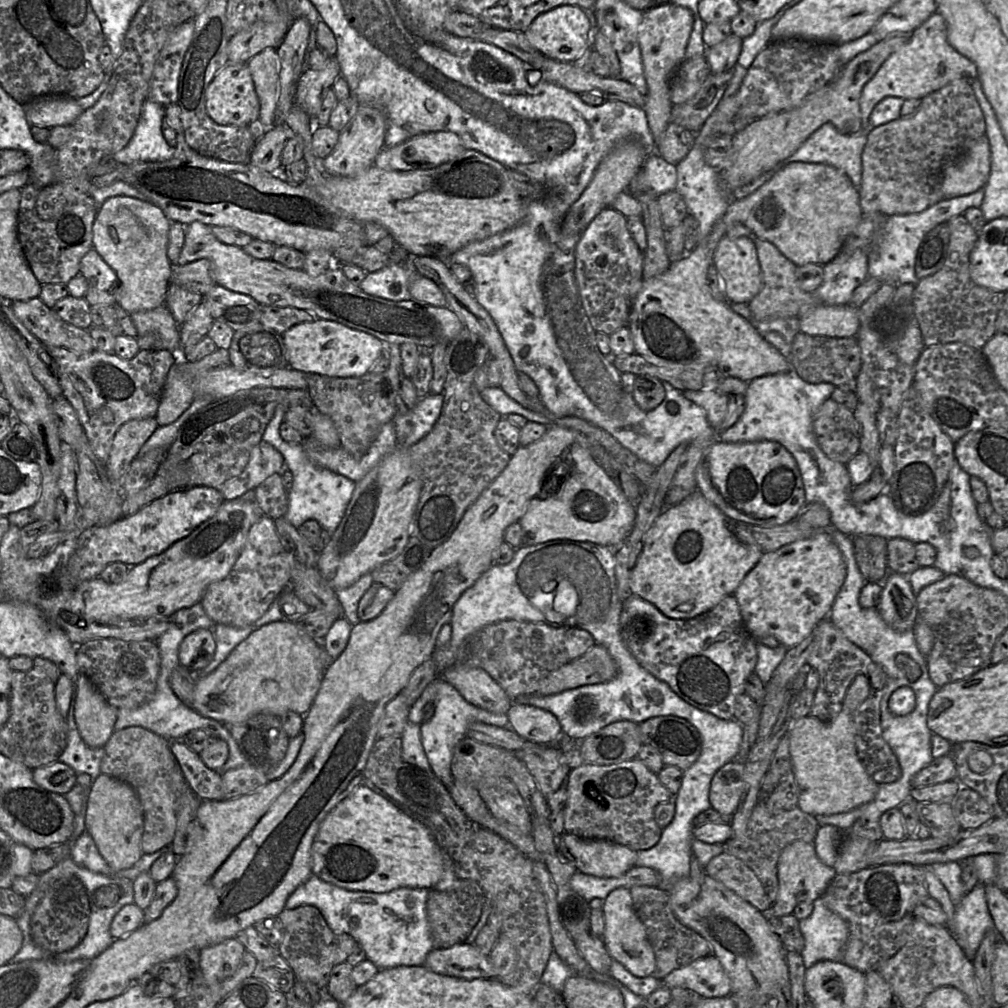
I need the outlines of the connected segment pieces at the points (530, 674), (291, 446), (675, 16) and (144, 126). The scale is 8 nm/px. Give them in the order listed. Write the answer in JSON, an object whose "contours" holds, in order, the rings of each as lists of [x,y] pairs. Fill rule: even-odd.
{"contours":[[[[502,620],[485,625],[468,635],[458,648],[455,664],[485,670],[504,689],[513,703],[520,694],[535,694],[543,678],[579,658],[595,645],[593,636],[579,628]]],[[[283,404],[276,407],[275,413],[262,436],[262,441],[269,443],[282,454],[286,469],[293,475],[292,488],[288,492],[288,510],[283,518],[296,529],[307,520],[316,520],[322,529],[332,535],[352,497],[355,482],[343,475],[314,465],[307,457],[302,444],[287,443],[282,440],[279,427],[284,421],[286,410],[287,408]]],[[[671,2],[656,5],[644,11],[638,39],[648,87],[644,110],[655,144],[670,123],[673,107],[670,99],[670,80],[677,67],[685,58],[686,47],[693,29],[693,22],[692,12],[688,8]]],[[[146,99],[132,138],[123,149],[113,155],[114,160],[121,165],[128,166],[136,162],[163,162],[171,159],[176,148],[170,146],[162,134],[161,124],[164,116],[165,107],[150,99]]]]}

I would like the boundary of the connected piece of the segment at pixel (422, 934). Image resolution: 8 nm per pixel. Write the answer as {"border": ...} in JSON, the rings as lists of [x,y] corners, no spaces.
{"border":[[[444,850],[443,867],[443,875],[434,887],[400,887],[385,893],[346,890],[312,874],[289,896],[285,908],[315,906],[331,931],[335,934],[351,935],[364,949],[366,959],[373,962],[379,970],[398,966],[421,966],[424,965],[428,953],[434,949],[426,908],[430,891],[447,891],[459,881],[453,862]]]}

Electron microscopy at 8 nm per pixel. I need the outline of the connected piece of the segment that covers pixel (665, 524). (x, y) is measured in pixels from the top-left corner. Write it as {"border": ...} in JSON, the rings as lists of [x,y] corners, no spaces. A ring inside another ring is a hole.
{"border":[[[696,490],[682,502],[666,508],[666,510],[657,518],[654,525],[647,532],[644,538],[643,549],[637,558],[630,578],[630,588],[634,595],[653,604],[664,616],[670,619],[687,620],[695,618],[712,608],[714,608],[722,599],[728,595],[733,595],[744,577],[759,562],[763,552],[754,544],[746,544],[739,540],[732,530],[733,519],[727,517],[716,505],[706,499],[703,494]]]}

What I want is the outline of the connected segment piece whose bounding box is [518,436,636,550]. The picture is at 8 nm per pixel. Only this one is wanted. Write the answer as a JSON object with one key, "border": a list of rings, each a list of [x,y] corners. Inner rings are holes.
{"border":[[[582,436],[570,447],[574,469],[557,491],[532,498],[518,523],[523,530],[523,545],[531,546],[556,539],[590,542],[616,550],[632,532],[636,506],[605,471],[594,461]]]}

